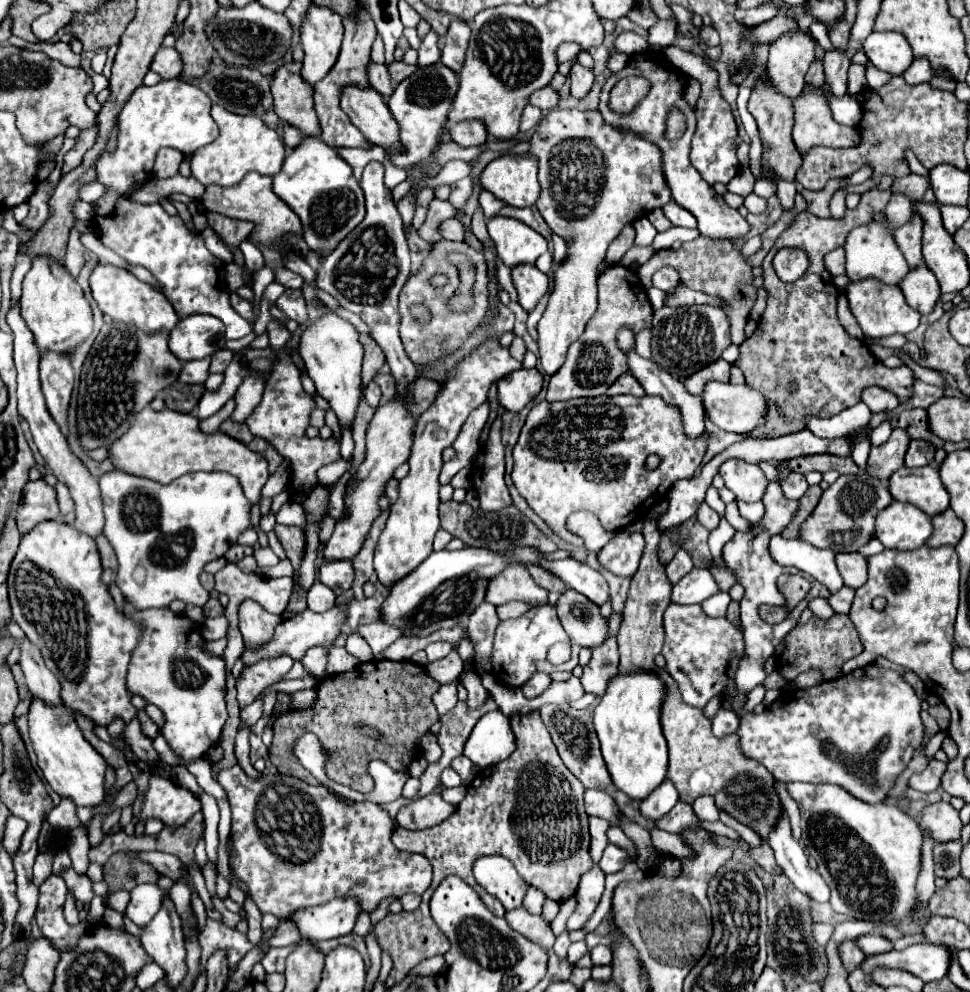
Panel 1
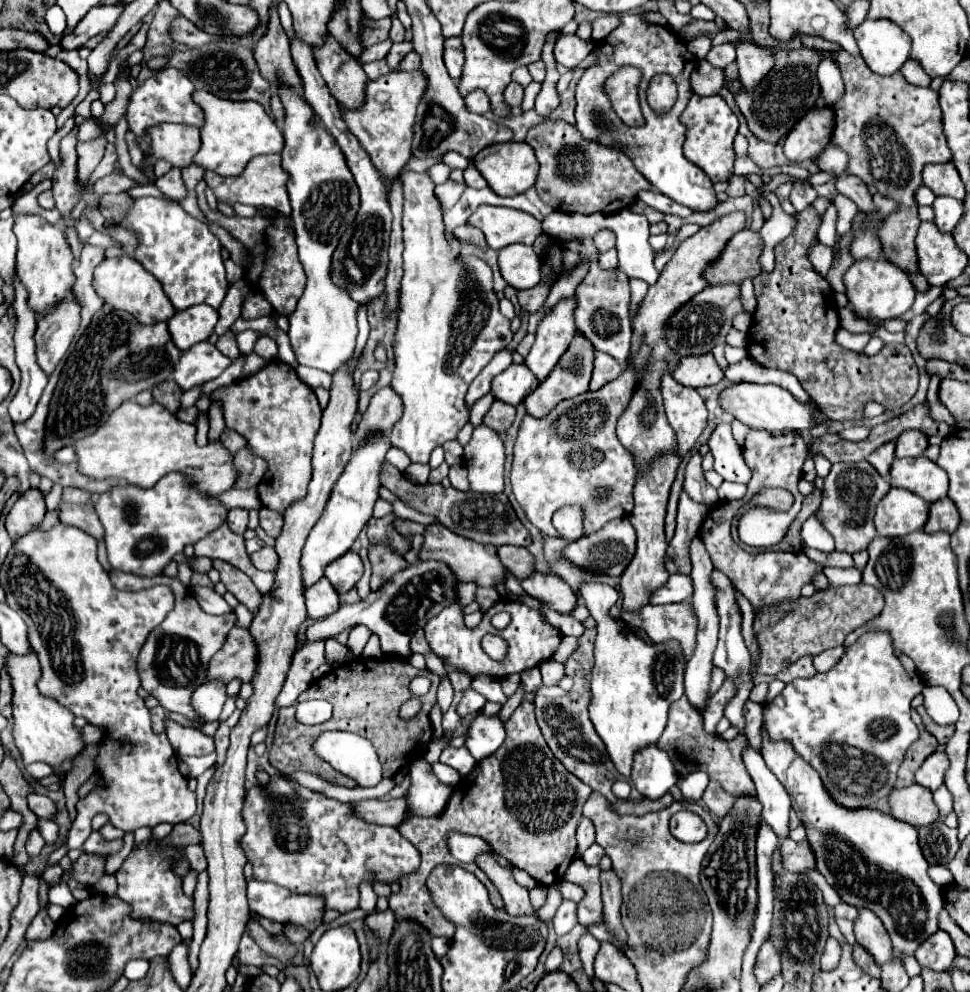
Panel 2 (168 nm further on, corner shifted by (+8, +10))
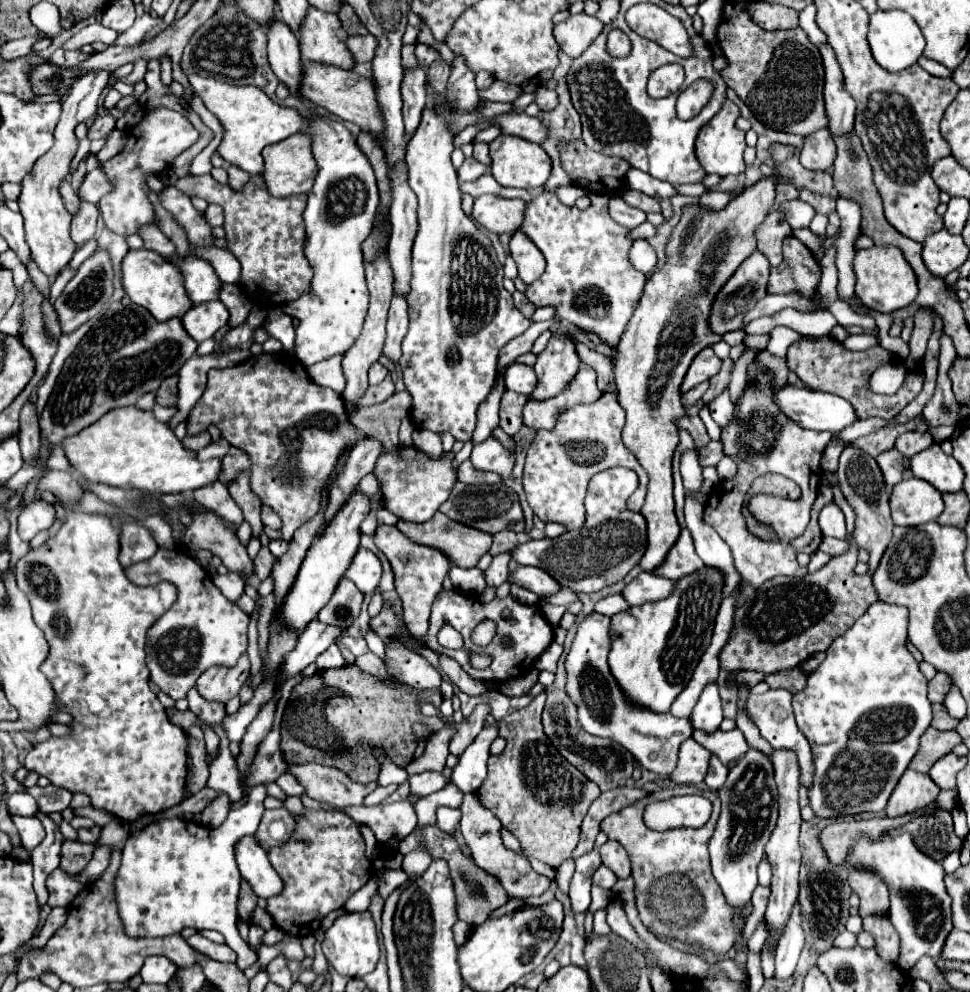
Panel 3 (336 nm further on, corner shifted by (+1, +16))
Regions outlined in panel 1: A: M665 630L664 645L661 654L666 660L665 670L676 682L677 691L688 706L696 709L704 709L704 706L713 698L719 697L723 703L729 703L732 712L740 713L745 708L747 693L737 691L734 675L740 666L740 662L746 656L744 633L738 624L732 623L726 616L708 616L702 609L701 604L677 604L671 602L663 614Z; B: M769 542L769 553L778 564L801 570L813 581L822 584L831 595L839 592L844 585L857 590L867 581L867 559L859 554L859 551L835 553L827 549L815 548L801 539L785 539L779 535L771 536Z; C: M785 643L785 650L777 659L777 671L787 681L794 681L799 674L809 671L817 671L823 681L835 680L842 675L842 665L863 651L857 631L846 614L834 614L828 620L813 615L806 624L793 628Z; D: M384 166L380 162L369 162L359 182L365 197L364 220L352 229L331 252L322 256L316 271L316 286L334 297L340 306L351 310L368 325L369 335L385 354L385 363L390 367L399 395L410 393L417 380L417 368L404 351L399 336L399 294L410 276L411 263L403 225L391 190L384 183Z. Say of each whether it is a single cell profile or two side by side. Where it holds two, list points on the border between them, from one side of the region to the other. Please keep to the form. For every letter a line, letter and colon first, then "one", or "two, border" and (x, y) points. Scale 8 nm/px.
A: one
B: two, border (835, 553), (834, 562), (845, 584)
C: one
D: one

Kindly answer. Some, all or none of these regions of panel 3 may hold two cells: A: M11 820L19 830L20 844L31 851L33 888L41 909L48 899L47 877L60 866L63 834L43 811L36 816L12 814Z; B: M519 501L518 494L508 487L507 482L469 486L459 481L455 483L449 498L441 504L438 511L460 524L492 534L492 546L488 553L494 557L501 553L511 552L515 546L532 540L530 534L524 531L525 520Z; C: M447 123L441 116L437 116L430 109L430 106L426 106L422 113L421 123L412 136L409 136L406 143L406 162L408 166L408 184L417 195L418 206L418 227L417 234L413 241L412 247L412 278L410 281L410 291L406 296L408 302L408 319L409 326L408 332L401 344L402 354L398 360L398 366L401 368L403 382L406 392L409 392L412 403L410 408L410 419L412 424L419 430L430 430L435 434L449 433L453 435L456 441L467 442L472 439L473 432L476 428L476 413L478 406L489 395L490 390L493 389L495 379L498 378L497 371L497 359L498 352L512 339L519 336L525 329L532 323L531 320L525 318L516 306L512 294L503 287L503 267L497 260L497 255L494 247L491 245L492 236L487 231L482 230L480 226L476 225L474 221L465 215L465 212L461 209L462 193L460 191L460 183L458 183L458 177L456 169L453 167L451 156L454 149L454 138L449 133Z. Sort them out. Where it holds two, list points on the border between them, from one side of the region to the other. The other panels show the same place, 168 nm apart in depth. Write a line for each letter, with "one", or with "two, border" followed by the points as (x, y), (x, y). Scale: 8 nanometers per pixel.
A: two, border (36, 816), (44, 827), (45, 834), (32, 851)
B: two, border (523, 532), (503, 529), (493, 535)
C: one

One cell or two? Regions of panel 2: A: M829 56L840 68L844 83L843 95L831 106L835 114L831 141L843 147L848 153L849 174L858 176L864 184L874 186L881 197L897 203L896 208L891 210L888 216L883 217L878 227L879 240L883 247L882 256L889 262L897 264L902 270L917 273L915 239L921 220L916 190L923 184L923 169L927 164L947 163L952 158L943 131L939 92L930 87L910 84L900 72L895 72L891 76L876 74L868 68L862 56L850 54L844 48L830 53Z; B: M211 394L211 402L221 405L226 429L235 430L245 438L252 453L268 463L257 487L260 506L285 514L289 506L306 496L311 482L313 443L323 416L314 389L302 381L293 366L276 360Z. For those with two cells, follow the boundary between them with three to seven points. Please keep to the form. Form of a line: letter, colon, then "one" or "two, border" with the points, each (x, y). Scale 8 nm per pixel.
A: one
B: one

